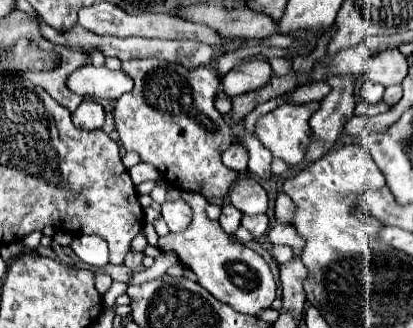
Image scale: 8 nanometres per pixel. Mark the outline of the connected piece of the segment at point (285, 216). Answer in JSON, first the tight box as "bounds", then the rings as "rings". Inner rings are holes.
{"bounds":[273,193,295,225],"rings":[[[277,193],[273,211],[275,211],[275,219],[277,219],[279,223],[287,223],[287,225],[291,225],[293,215],[295,215],[295,205],[293,205],[293,201],[289,199],[289,195],[285,195],[285,193]]]}

